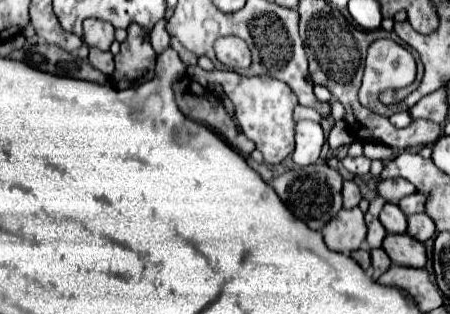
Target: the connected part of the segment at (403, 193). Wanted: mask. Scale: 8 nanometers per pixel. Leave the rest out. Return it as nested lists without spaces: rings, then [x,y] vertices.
[[[383,179],[377,185],[377,193],[385,199],[385,201],[399,201],[411,193],[415,193],[417,189],[405,181],[405,179]]]

